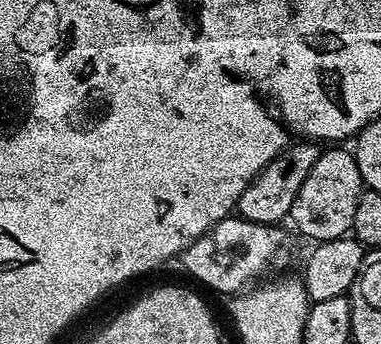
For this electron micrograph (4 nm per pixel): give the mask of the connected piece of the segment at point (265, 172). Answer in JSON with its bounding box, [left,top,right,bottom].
[235,141,322,227]

